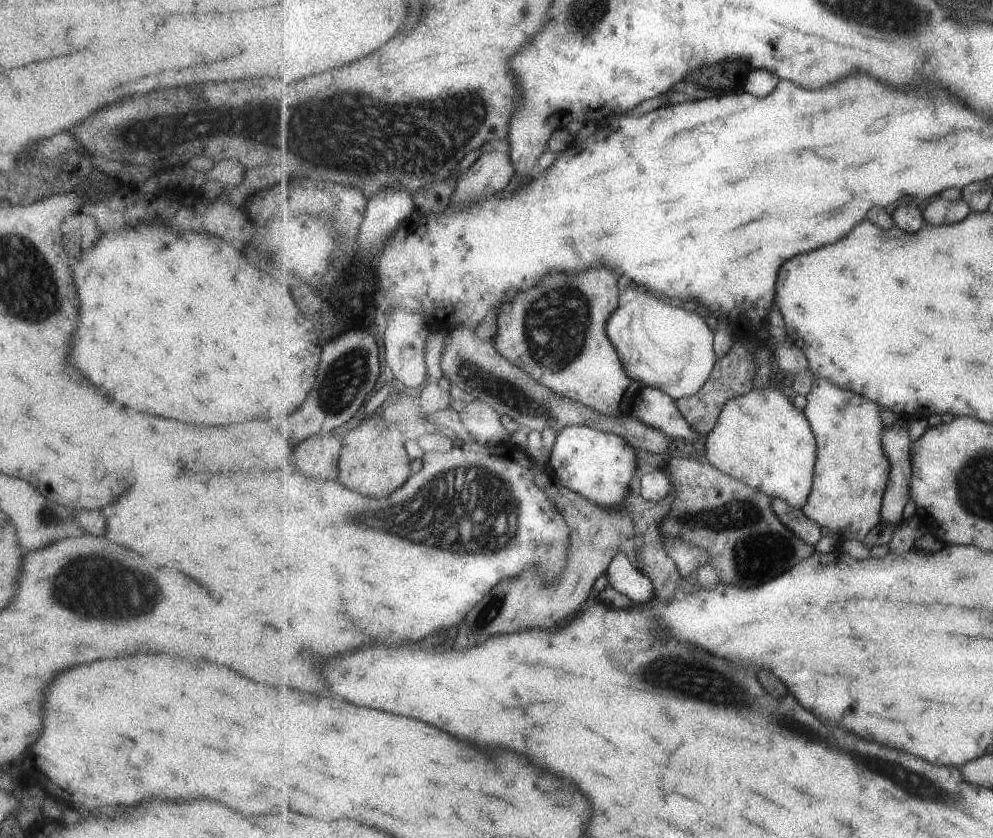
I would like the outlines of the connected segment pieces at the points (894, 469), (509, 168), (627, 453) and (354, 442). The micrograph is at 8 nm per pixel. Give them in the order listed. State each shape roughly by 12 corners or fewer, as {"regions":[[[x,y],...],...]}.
{"regions":[[[907,418],[884,430],[891,466],[882,520],[901,525],[913,496]],[[506,152],[458,172],[451,204],[502,192],[516,172]],[[587,425],[558,432],[555,478],[615,509],[630,496],[638,452]],[[402,421],[346,434],[339,480],[385,498],[410,479]]]}

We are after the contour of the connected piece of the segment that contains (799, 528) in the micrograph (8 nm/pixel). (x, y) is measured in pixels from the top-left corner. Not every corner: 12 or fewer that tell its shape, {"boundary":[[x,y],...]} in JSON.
{"boundary":[[773,498],[779,518],[806,543],[826,534],[803,509]]}

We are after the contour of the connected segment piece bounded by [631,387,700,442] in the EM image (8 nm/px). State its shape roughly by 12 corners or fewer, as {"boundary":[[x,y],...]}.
{"boundary":[[643,387],[631,416],[672,439],[700,435],[673,393]]}

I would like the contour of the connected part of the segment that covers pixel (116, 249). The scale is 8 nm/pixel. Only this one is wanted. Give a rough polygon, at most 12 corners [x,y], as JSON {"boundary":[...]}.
{"boundary":[[159,224],[77,254],[71,364],[139,412],[281,418],[291,286]]}

